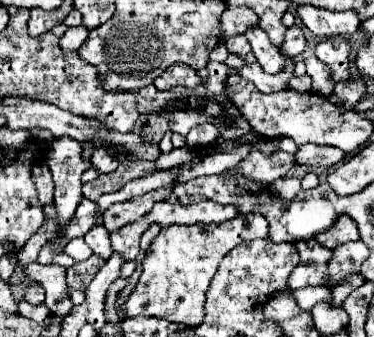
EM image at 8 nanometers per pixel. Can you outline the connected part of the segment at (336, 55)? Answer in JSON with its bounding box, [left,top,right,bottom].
[316,37,350,81]

